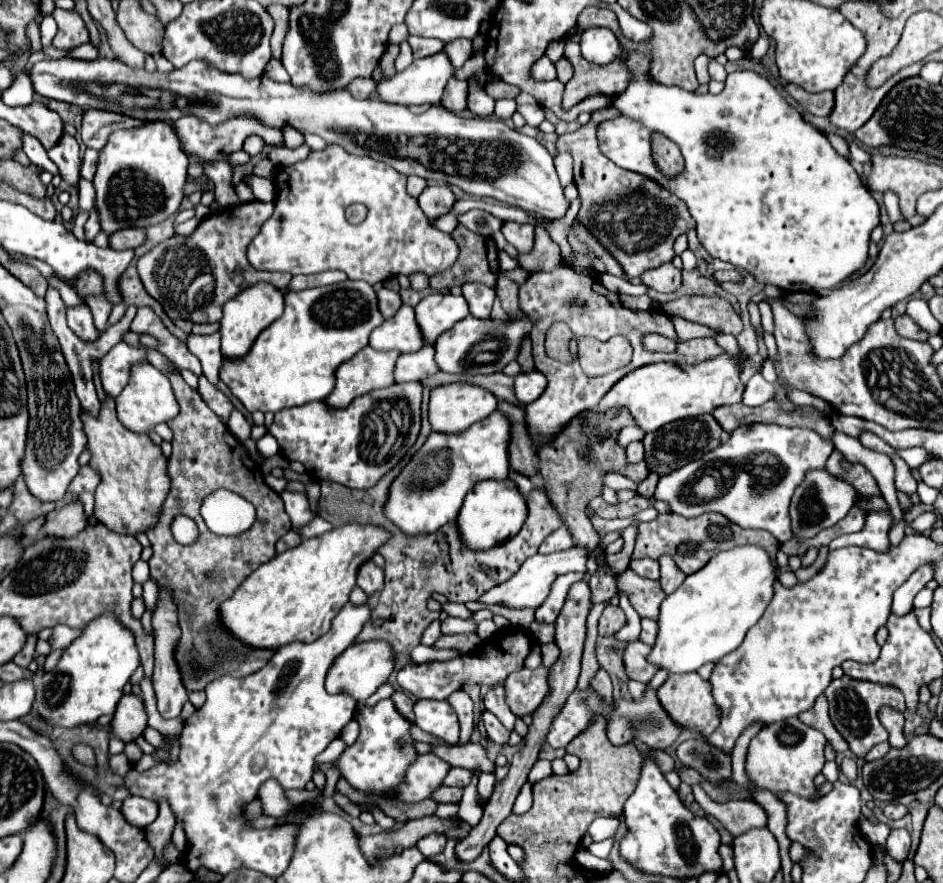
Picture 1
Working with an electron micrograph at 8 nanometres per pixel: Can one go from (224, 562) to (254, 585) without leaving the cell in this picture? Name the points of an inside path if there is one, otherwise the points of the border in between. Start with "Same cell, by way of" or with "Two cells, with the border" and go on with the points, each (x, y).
Two cells, with the border (227, 599), (235, 593), (240, 583), (245, 578), (248, 578), (252, 571), (255, 571), (260, 565), (268, 561)

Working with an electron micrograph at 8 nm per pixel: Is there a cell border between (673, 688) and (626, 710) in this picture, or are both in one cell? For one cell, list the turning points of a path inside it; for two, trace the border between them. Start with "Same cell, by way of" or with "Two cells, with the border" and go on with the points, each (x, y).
Two cells, with the border (656, 691), (657, 700), (660, 702), (661, 708), (665, 709), (669, 718), (679, 728), (684, 729)

